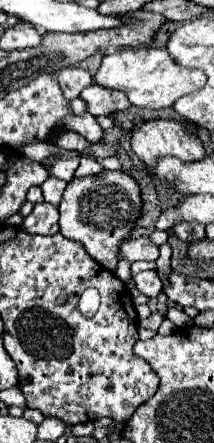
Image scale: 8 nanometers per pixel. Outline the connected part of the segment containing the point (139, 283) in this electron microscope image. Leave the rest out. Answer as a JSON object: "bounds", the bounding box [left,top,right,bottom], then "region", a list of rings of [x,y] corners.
{"bounds":[133,270,161,296],"region":[[[145,270],[145,272],[139,272],[137,276],[133,276],[135,280],[135,286],[139,292],[143,292],[145,296],[157,296],[161,292],[161,280],[157,276],[157,270]]]}

